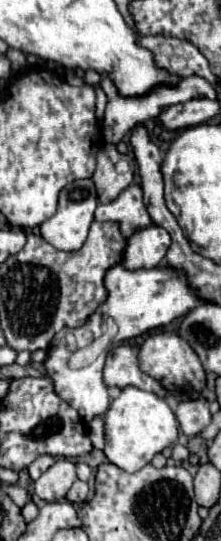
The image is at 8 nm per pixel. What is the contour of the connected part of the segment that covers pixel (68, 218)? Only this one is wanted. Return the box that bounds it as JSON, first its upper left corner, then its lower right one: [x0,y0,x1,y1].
[39,179,97,251]

